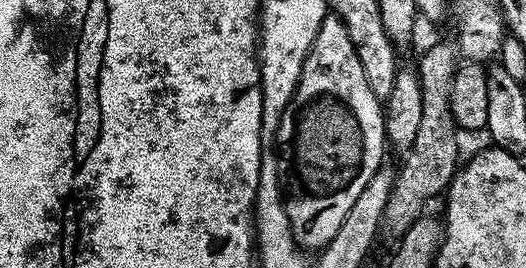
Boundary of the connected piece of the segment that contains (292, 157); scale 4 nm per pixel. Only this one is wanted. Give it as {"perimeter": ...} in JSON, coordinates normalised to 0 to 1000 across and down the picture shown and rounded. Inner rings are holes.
{"perimeter":[[[622,60],[601,119],[601,149],[593,149],[593,179],[582,201],[567,325],[548,403],[536,414],[525,504],[529,687],[536,701],[536,757],[544,765],[555,881],[576,937],[610,937],[614,918],[627,907],[631,881],[646,866],[654,806],[662,806],[669,761],[677,761],[684,716],[692,716],[692,698],[700,690],[700,672],[707,672],[707,657],[728,631],[726,586],[734,560],[738,534],[728,384],[715,343],[700,328],[684,209],[677,209],[677,179],[669,179],[662,104],[654,104],[646,71]]]}

